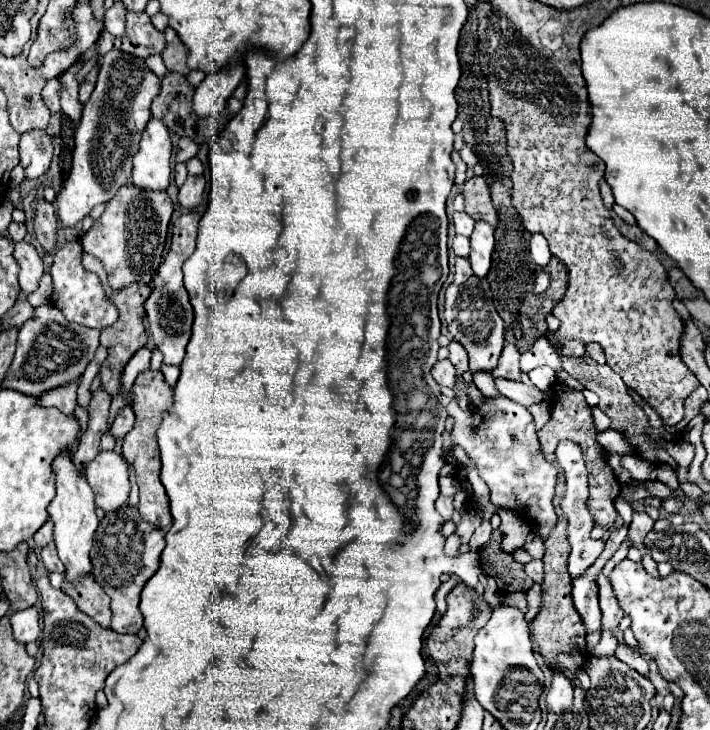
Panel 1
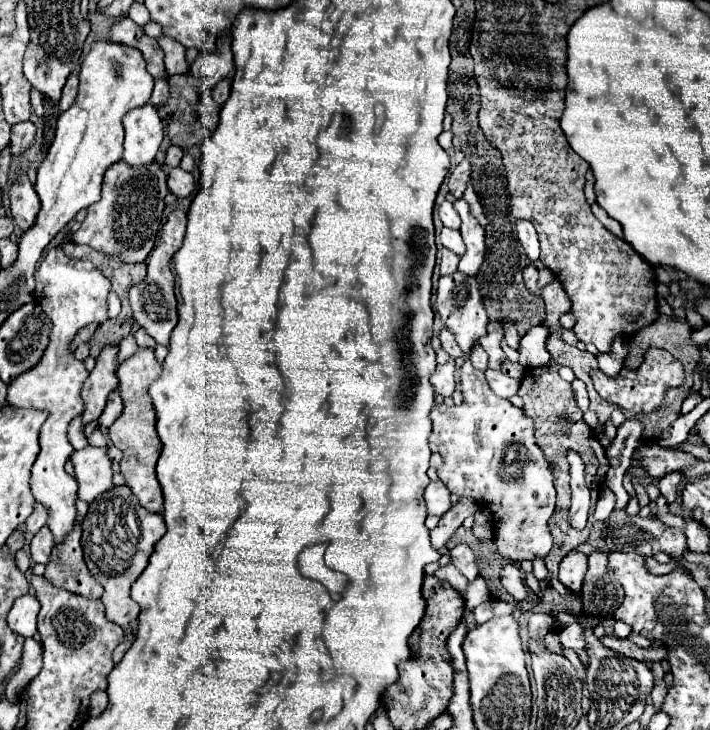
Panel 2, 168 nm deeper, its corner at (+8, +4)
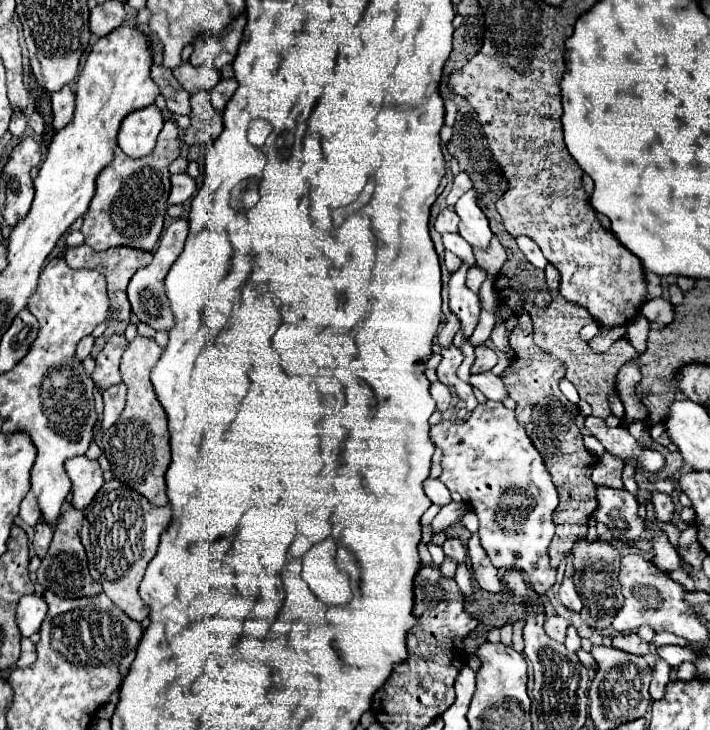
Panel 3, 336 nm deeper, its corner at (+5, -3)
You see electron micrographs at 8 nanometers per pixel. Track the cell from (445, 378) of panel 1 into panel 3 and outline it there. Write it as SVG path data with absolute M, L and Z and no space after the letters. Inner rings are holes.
M441 381L431 383L431 397L435 399L439 411L447 411L451 407L451 391L445 383L441 383Z

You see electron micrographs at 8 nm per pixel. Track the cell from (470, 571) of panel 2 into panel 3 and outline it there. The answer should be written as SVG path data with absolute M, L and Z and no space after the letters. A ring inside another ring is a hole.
M459 537L447 539L445 545L443 545L443 551L445 551L445 555L447 555L449 559L453 559L455 563L465 563L465 561L467 561L467 549L465 549L465 545L461 543Z

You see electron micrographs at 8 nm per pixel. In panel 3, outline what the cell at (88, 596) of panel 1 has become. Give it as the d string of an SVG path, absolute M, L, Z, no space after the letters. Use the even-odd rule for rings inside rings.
M79 509L65 511L55 527L55 535L53 535L51 547L47 551L47 557L41 561L41 567L37 569L37 583L43 589L49 589L57 597L63 597L63 599L95 597L103 591L101 585L97 581L93 581L93 577L89 575L89 569L87 569L87 557L85 557L85 549L81 545L81 535L79 535L81 525L83 525L83 513Z

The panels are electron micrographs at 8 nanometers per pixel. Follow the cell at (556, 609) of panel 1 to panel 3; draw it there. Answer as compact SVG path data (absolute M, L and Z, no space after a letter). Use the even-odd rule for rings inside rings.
M527 313L519 317L519 327L511 331L511 345L517 353L517 361L509 365L503 381L509 387L509 397L517 401L517 421L523 423L527 435L541 453L561 499L559 509L553 513L555 537L549 547L551 567L557 569L563 553L567 553L577 539L587 535L589 515L597 509L597 485L591 481L595 461L587 459L595 455L583 445L583 435L577 427L577 405L573 405L559 389L559 379L565 375L565 369L557 359L537 349L533 343L533 321ZM521 373L525 373L525 377L521 377Z

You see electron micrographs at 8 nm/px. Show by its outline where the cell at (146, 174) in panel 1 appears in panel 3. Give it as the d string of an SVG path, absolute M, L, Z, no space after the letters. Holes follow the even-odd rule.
M155 105L129 113L121 123L117 135L119 149L131 159L141 159L151 155L157 145L157 135L161 127L163 127L163 117Z

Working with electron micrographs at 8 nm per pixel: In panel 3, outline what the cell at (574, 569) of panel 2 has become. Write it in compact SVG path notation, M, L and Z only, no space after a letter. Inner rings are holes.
M565 577L565 579L563 579L563 583L561 583L561 587L559 587L559 593L561 593L561 601L563 601L565 607L575 609L575 611L581 609L581 599L579 599L579 595L577 595L577 591L575 591L575 583L573 583L571 577Z

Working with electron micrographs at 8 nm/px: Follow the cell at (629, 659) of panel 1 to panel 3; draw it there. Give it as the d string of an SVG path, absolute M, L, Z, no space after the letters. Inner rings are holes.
M617 635L613 637L613 647L633 653L633 655L647 655L649 645L645 641L641 641L637 635Z

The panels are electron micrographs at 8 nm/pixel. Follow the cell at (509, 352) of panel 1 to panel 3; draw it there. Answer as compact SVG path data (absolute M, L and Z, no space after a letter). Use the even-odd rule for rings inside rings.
M485 345L475 349L475 363L471 367L471 373L481 373L481 371L491 371L493 365L497 363L497 353Z

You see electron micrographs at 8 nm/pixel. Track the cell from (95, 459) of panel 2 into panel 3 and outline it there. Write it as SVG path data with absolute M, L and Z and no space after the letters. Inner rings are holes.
M85 455L69 459L69 463L65 463L65 469L67 469L69 479L73 483L73 489L71 489L73 507L85 509L105 483L103 471L97 461L87 459Z

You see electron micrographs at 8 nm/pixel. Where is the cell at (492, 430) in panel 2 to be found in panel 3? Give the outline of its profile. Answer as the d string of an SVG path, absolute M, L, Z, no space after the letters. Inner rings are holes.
M485 401L475 407L471 417L465 419L463 425L455 425L453 421L441 421L430 428L430 435L435 447L443 451L443 461L441 461L443 473L439 479L447 485L449 491L459 493L463 501L471 505L471 509L477 513L481 545L487 551L493 565L497 569L515 567L525 571L535 593L545 595L547 589L555 585L555 575L557 575L557 571L551 569L549 565L547 549L555 533L551 515L559 505L559 497L539 451L535 449L523 425L515 419L515 411L507 409L503 403Z

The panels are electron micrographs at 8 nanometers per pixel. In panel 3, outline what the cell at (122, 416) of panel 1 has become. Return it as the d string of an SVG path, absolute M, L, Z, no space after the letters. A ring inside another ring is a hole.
M125 383L113 385L113 387L109 387L109 389L103 393L103 401L105 401L105 411L103 411L103 431L111 429L111 427L117 423L117 419L119 419L123 407L125 407L125 393L127 393Z

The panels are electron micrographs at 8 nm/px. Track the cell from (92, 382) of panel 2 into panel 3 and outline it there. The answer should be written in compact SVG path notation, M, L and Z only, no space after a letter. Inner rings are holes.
M113 335L107 345L103 347L103 351L97 357L97 367L91 373L91 379L95 383L95 387L99 391L105 391L107 387L113 387L117 383L121 383L121 375L119 375L119 359L123 355L127 347L127 339L121 335Z

